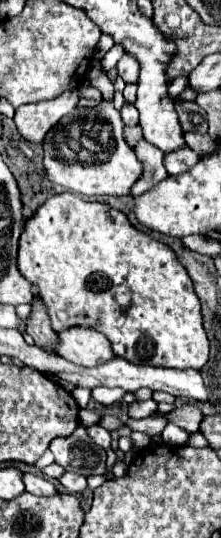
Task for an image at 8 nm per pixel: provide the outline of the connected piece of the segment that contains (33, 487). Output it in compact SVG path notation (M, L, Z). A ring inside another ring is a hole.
M24 474L22 476L22 482L26 486L26 492L30 494L36 494L36 496L50 496L50 494L56 494L56 486L42 478L42 476L36 476L36 474Z

